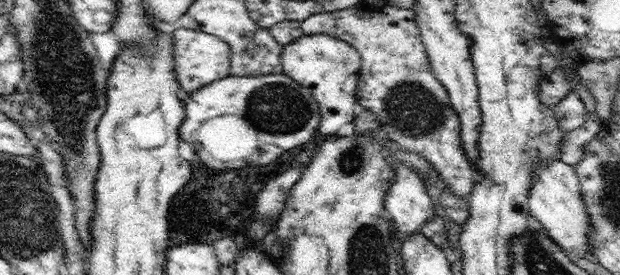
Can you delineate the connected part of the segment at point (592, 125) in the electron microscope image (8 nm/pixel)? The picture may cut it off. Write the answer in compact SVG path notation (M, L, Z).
M587 112L586 122L581 127L567 133L560 147L560 160L576 169L588 143L597 137L602 127L603 122L596 113Z

